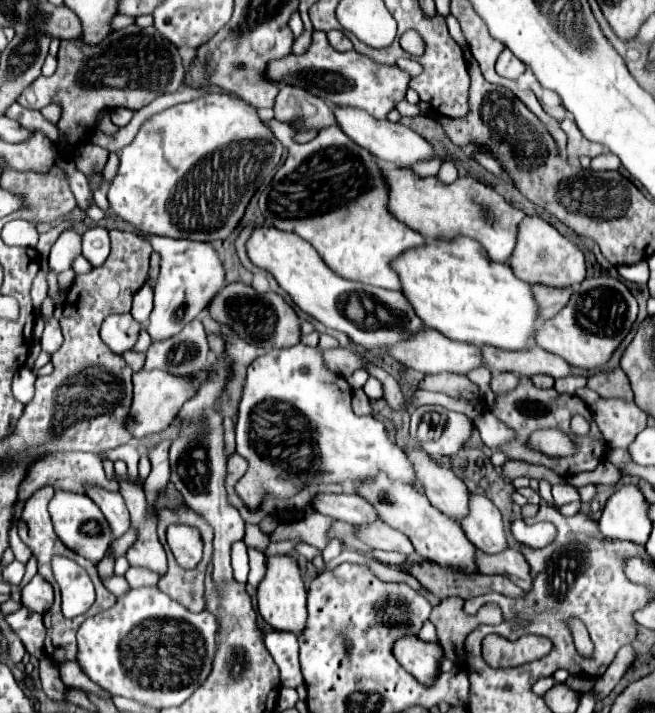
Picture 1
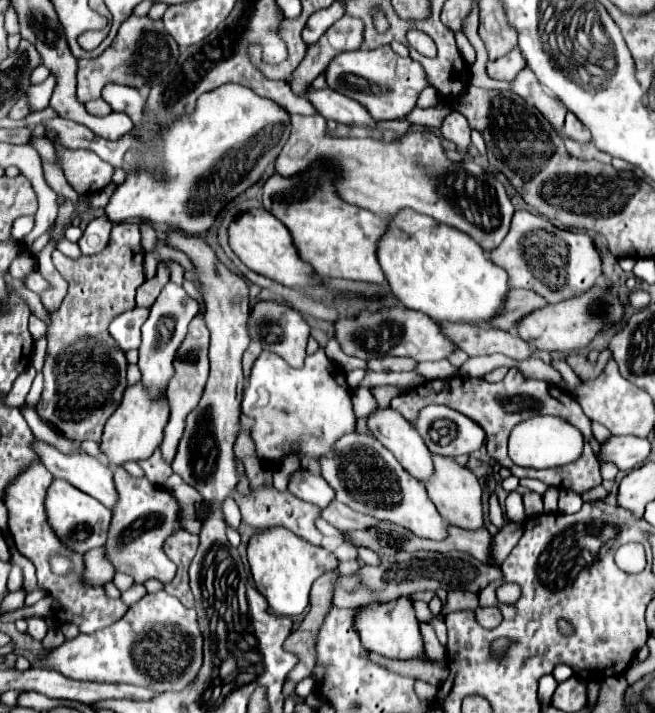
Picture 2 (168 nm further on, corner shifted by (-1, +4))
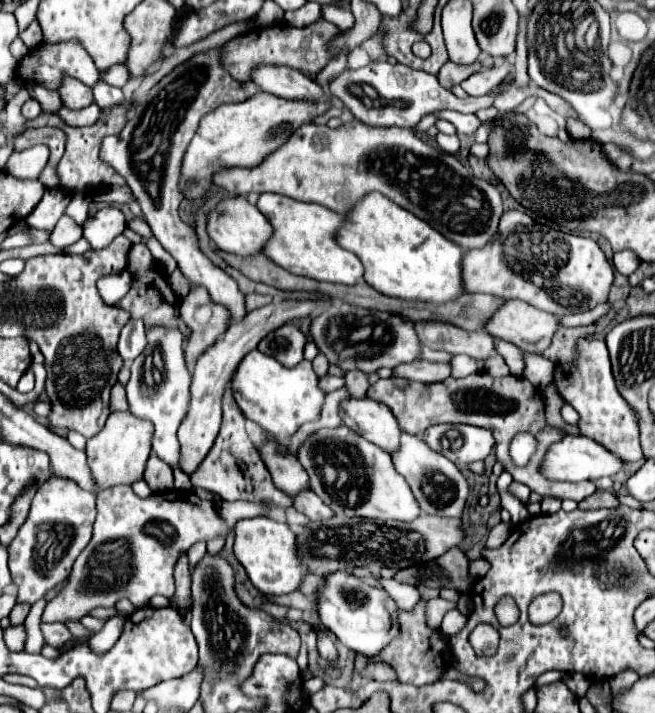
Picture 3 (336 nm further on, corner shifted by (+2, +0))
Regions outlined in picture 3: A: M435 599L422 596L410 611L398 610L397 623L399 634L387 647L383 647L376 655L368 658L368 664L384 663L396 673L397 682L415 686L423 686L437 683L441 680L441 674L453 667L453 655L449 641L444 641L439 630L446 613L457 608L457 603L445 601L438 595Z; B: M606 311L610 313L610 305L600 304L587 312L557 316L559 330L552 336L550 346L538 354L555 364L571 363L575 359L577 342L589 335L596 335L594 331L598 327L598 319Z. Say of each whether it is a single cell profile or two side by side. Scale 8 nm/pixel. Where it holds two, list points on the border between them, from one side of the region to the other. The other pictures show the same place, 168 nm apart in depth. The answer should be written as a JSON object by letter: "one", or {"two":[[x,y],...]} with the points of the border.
{"A":{"two":[[427,599],[424,613],[426,621],[430,626],[438,628]]},"B":{"two":[[595,324],[577,325],[559,328]]}}

